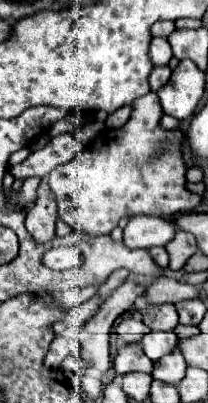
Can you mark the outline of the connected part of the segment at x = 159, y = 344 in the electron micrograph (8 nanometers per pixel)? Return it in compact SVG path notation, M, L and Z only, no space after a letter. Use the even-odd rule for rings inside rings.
M148 332L142 338L142 348L144 354L150 360L158 360L164 354L170 354L178 344L178 336L174 332Z

